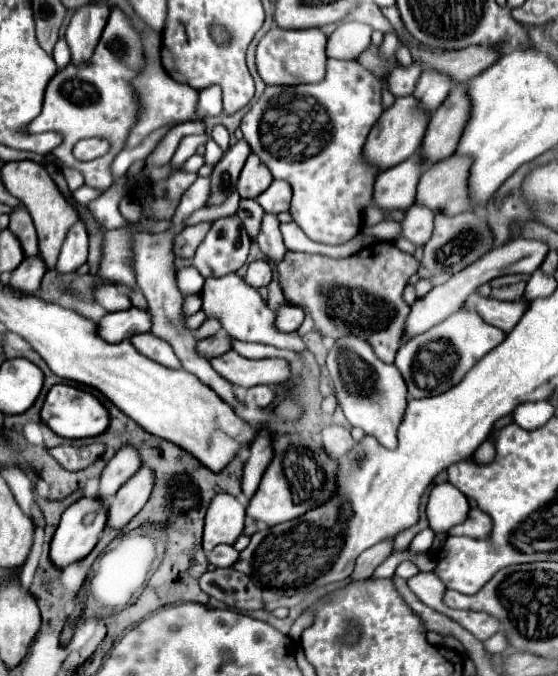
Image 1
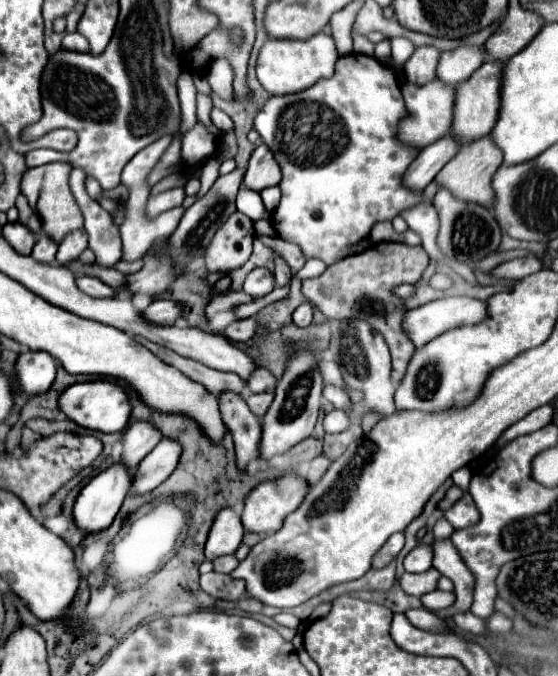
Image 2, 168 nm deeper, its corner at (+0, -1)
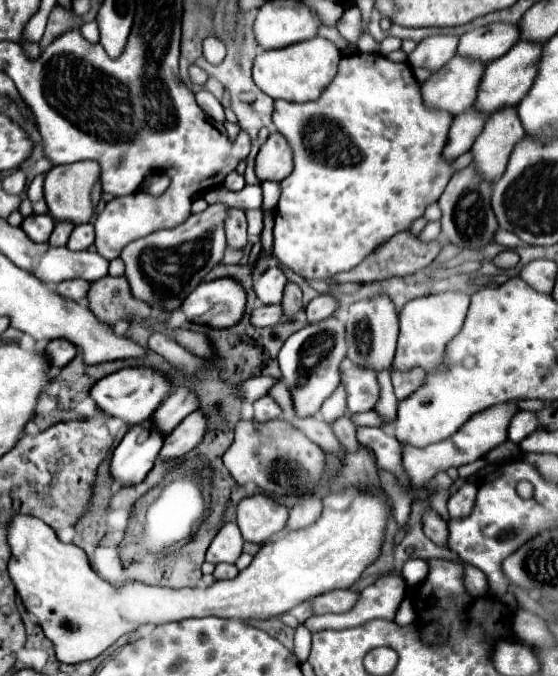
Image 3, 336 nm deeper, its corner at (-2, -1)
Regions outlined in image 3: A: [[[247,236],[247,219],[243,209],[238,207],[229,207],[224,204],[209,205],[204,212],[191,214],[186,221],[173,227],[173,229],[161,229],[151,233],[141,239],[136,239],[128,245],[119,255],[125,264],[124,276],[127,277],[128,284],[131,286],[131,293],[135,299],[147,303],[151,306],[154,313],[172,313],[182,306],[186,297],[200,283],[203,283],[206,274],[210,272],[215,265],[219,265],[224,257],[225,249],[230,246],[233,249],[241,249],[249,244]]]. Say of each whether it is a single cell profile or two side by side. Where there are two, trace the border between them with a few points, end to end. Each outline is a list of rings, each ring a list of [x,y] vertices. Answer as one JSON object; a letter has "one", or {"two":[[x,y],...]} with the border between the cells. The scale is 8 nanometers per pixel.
{"A":{"two":[[228,208],[223,220],[227,245]]}}

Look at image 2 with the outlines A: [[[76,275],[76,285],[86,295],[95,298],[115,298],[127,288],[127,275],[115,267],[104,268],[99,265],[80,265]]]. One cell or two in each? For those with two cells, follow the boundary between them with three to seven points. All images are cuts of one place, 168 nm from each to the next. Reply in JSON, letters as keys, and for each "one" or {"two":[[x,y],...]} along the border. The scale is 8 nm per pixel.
{"A":{"two":[[79,273],[97,276],[103,282],[120,291]]}}

